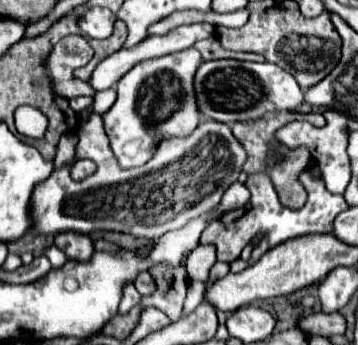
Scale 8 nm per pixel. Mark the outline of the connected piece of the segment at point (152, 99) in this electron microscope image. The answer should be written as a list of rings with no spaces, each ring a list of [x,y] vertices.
[[[187,48],[185,52],[143,60],[119,80],[117,100],[105,114],[101,114],[101,118],[121,168],[143,166],[155,154],[155,148],[163,138],[187,136],[199,124],[201,114],[193,94],[193,76],[199,64],[199,50]]]

